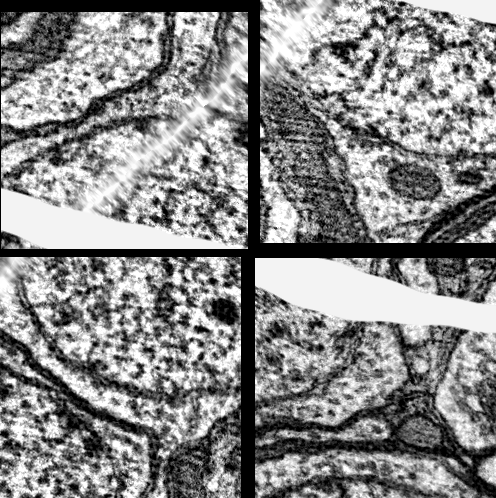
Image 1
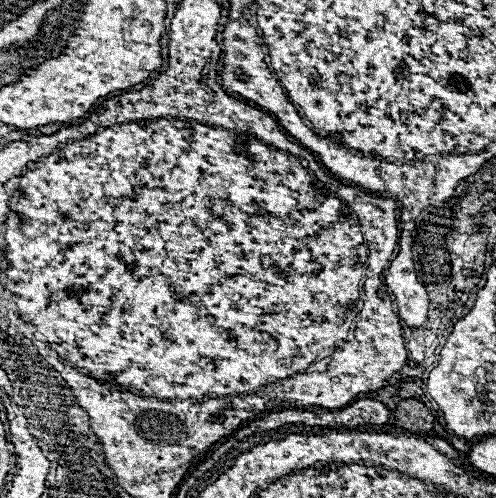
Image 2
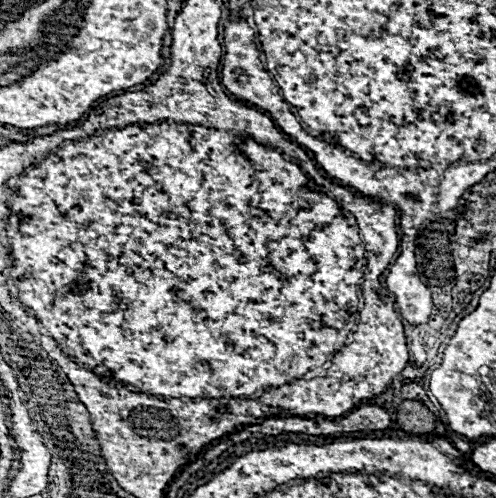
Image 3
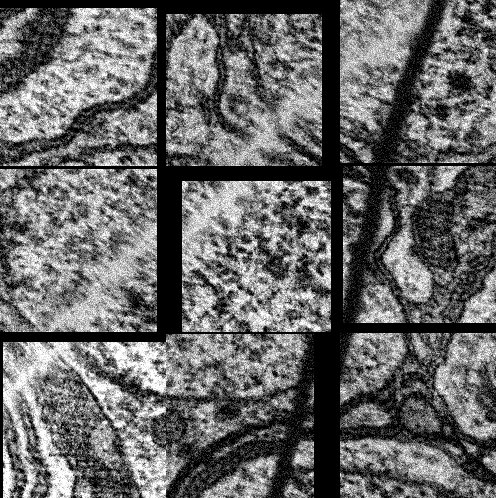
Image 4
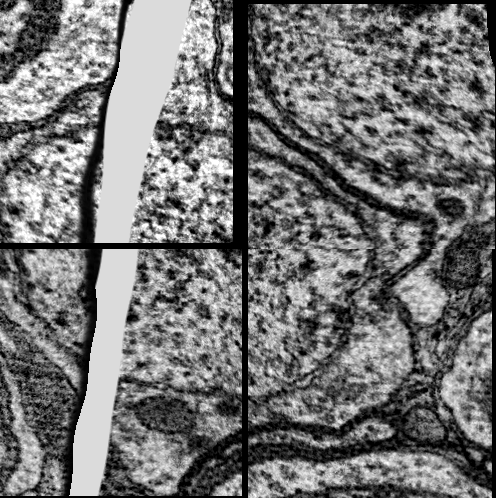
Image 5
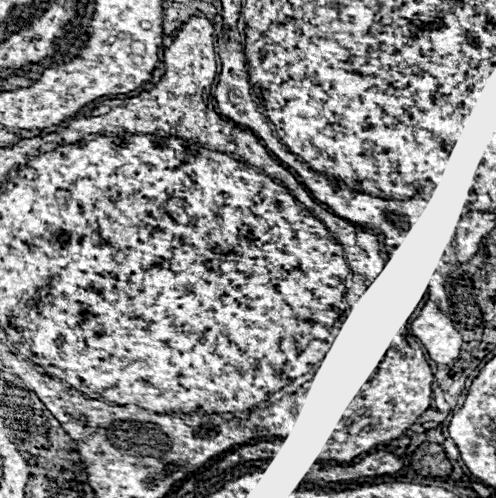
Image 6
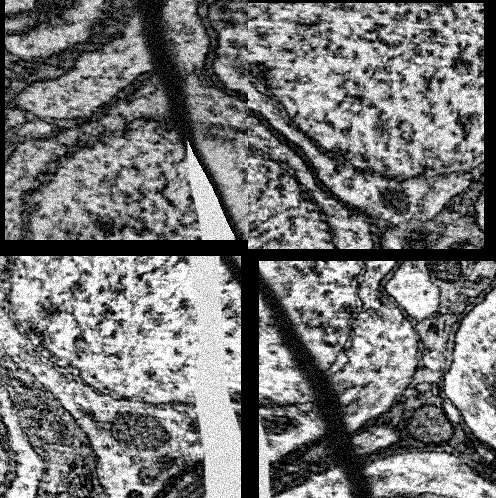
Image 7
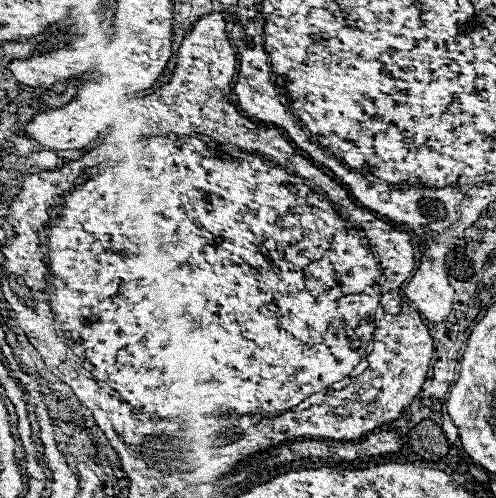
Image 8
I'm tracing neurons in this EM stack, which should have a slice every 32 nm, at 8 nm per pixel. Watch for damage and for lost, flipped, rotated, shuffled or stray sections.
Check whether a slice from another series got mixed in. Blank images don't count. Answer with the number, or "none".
none

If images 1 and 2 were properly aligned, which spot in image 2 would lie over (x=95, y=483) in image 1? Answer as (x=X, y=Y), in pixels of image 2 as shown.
(x=345, y=250)

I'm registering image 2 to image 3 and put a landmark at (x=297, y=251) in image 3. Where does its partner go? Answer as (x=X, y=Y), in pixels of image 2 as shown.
(x=302, y=252)

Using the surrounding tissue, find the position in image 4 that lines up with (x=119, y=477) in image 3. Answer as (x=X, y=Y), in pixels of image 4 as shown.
(x=141, y=489)

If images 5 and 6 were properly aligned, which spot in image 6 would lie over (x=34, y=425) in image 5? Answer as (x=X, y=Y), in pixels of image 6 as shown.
(x=12, y=441)

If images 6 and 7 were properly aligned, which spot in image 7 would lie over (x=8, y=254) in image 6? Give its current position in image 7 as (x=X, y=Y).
(x=31, y=262)

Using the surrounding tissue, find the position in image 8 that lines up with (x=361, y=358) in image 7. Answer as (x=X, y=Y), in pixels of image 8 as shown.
(x=379, y=363)

